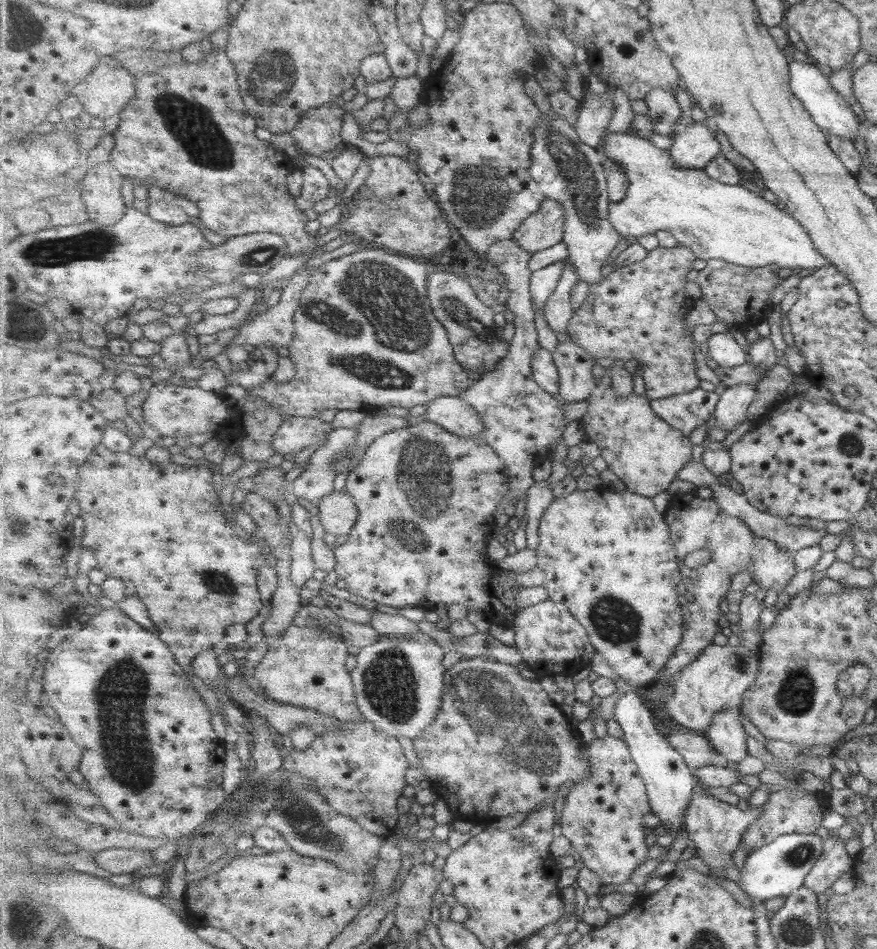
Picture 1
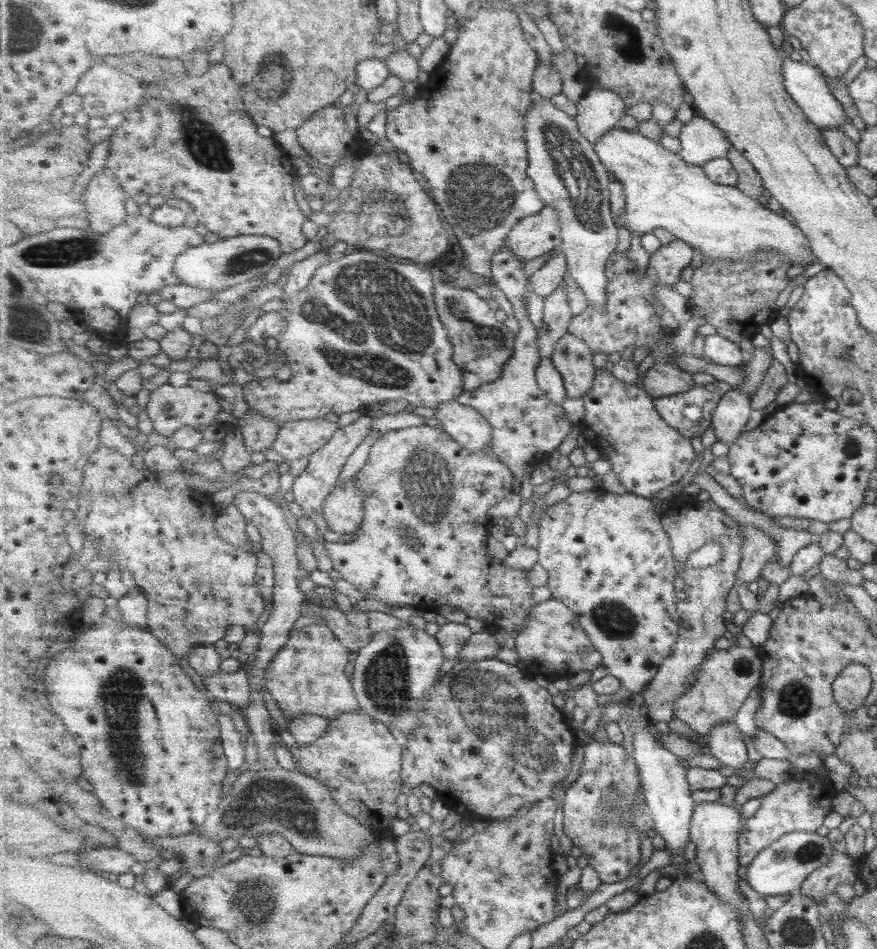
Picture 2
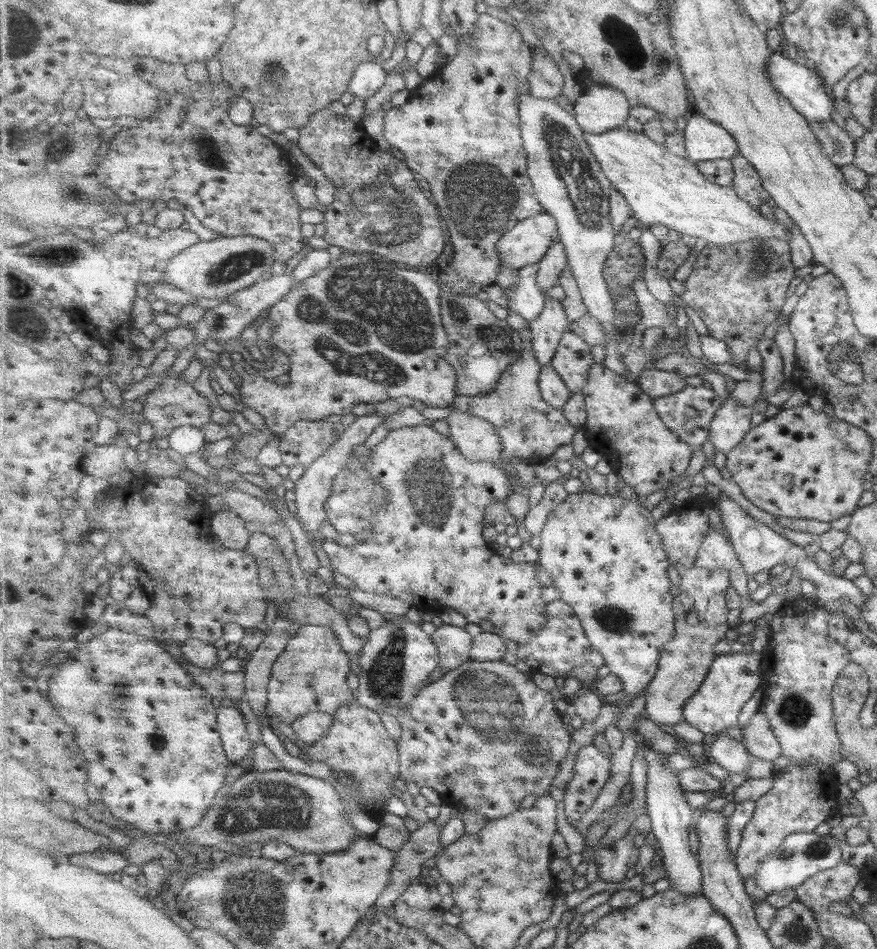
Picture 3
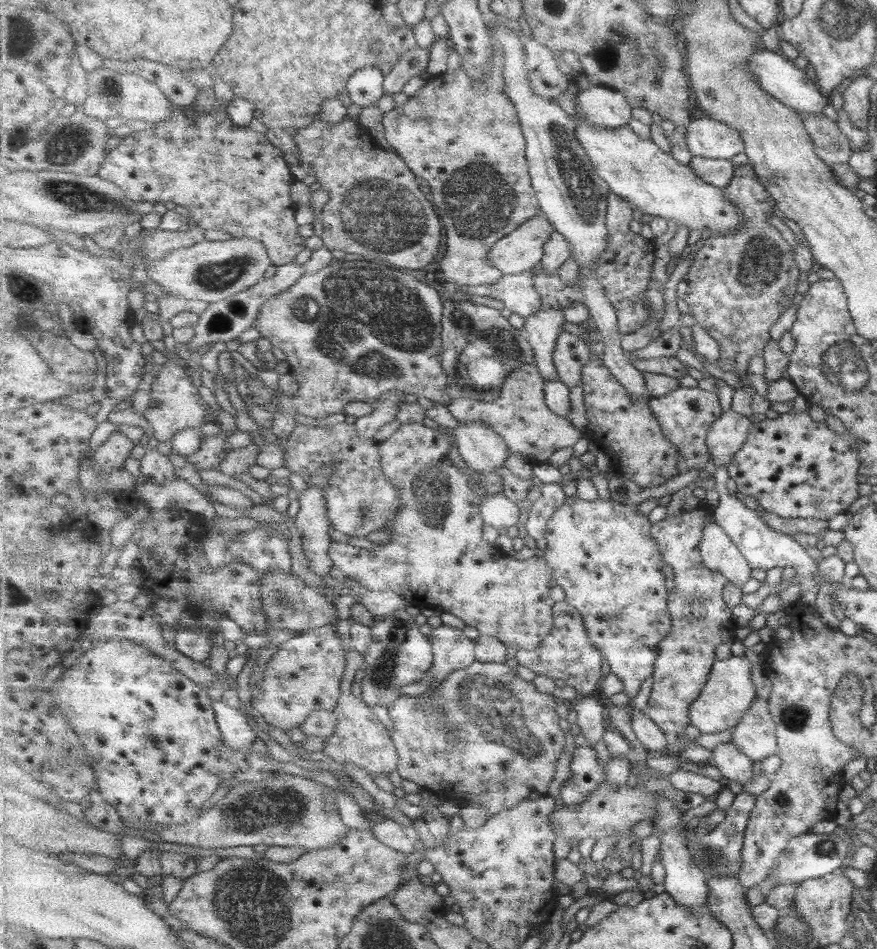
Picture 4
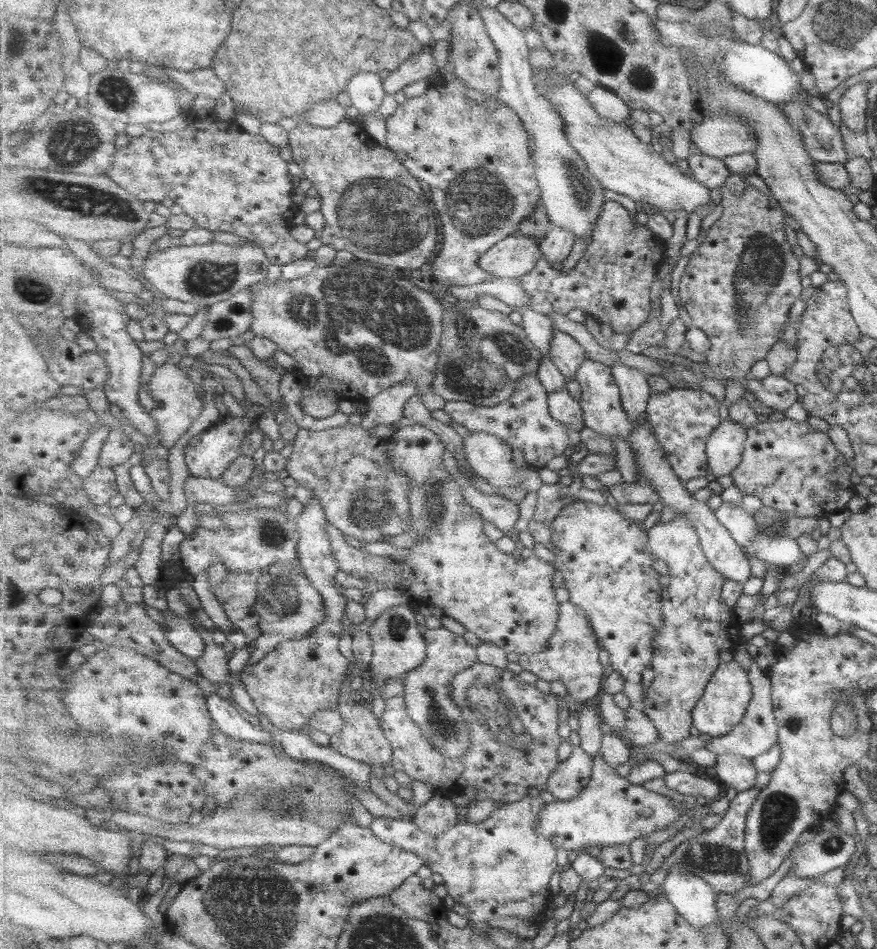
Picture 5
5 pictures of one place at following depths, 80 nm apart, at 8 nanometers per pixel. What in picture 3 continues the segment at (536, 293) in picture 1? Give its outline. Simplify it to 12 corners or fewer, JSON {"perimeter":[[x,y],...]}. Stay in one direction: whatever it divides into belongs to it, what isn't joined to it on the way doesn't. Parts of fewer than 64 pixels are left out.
{"perimeter":[[557,241],[540,261],[541,292],[560,285],[568,266],[565,245]]}

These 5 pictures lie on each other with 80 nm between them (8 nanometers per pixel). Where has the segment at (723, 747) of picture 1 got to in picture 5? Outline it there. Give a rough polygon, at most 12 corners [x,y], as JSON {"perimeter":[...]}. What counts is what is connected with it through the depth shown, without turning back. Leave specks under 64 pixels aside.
{"perimeter":[[717,756],[713,773],[738,793],[754,788],[758,776],[751,759]]}

